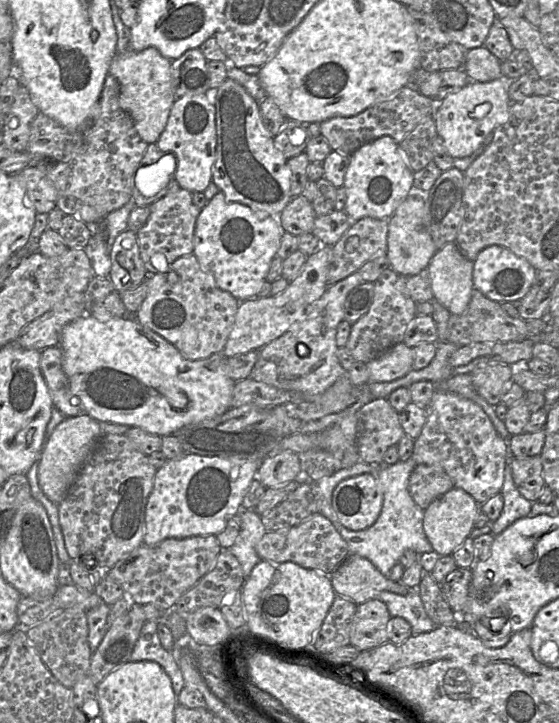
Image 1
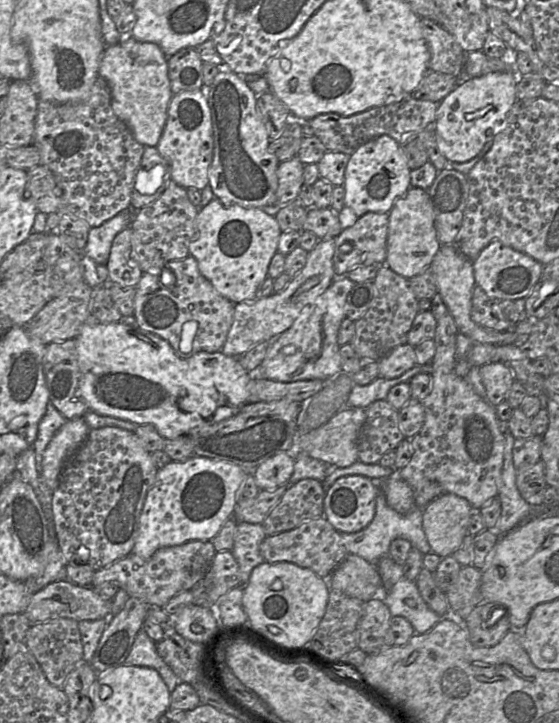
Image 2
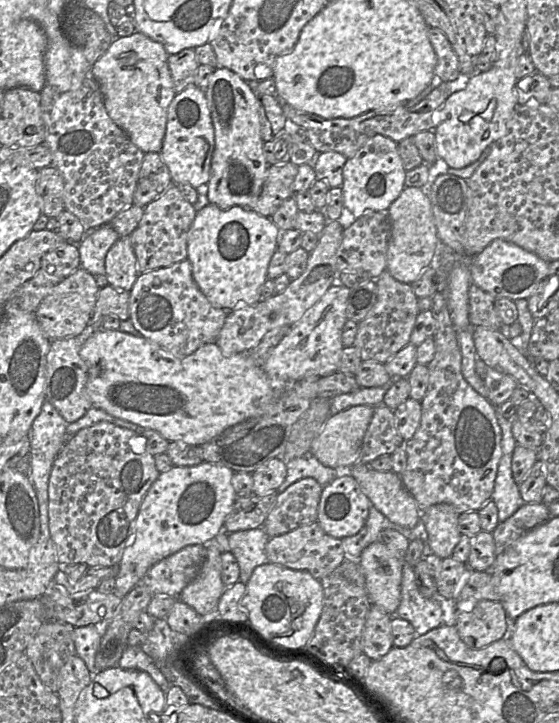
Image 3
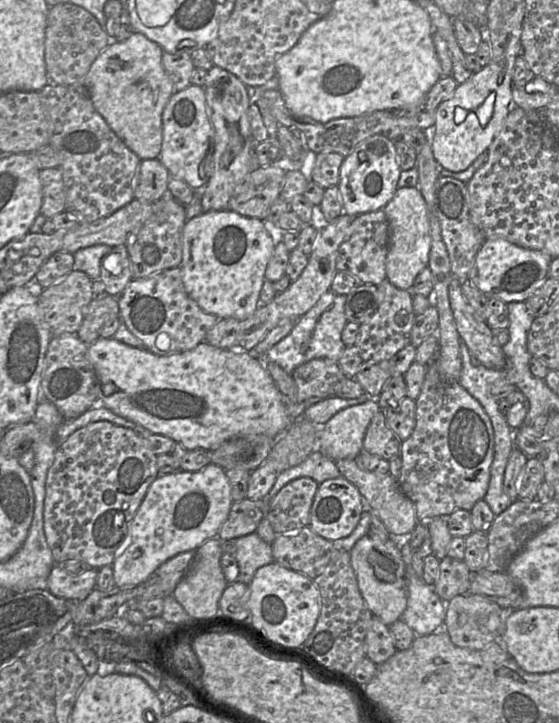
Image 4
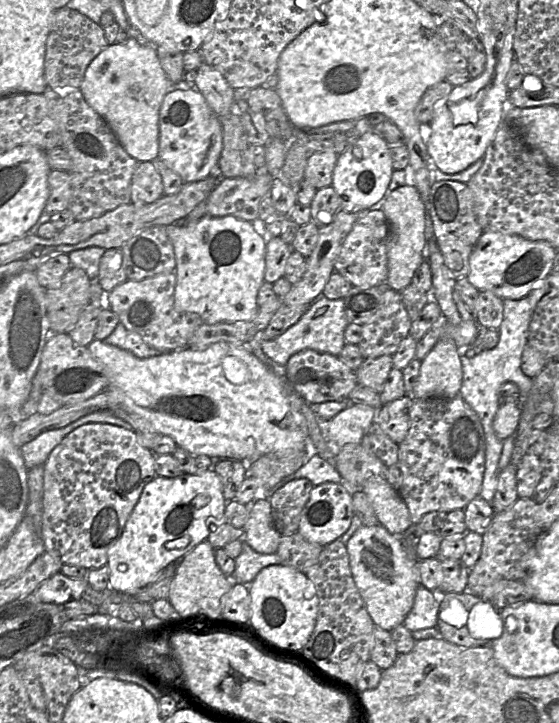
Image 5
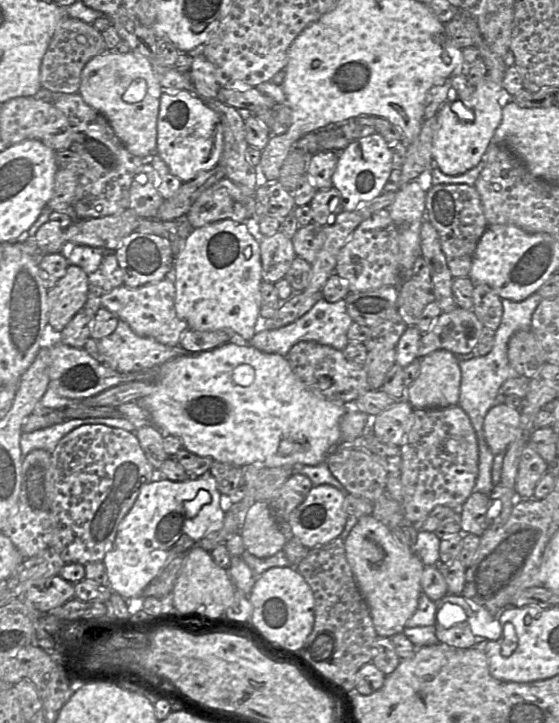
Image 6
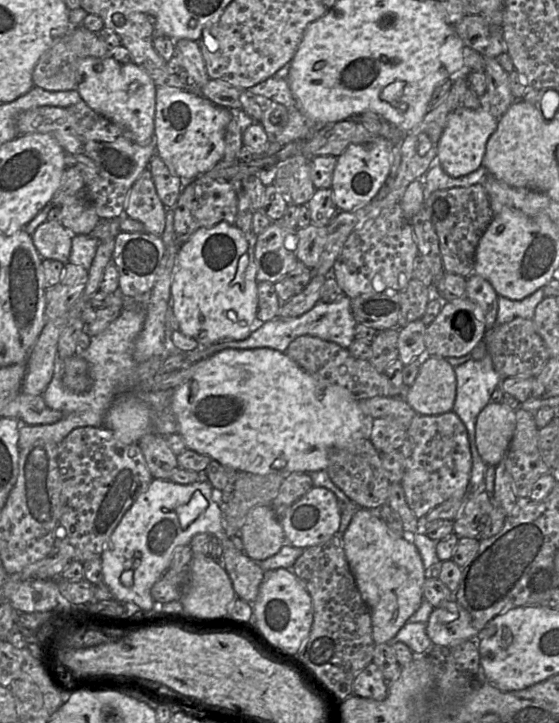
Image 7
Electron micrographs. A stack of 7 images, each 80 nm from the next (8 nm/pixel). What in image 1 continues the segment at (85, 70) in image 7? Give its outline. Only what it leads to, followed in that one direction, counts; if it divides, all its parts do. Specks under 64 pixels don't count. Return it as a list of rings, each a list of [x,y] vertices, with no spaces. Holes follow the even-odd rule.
[[[156,48],[126,50],[113,58],[109,74],[119,83],[119,106],[133,121],[134,127],[147,144],[154,144],[163,132],[175,101],[171,82],[171,60]]]

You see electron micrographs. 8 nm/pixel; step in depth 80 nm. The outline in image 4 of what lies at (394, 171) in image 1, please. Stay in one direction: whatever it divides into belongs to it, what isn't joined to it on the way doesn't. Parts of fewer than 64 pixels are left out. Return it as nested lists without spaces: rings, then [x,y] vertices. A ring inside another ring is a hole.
[[[375,134],[360,142],[354,151],[344,158],[340,167],[337,186],[340,191],[342,213],[357,216],[383,209],[398,189],[401,171],[394,141]]]

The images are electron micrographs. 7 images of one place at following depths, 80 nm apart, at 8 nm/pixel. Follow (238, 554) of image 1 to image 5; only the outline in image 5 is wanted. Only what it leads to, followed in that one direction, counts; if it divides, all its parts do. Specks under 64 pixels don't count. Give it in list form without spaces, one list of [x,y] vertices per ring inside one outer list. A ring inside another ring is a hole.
[[[242,541],[242,550],[235,560],[235,570],[232,581],[249,585],[257,574],[269,565],[281,564],[276,553],[261,554],[253,550],[245,541]]]

